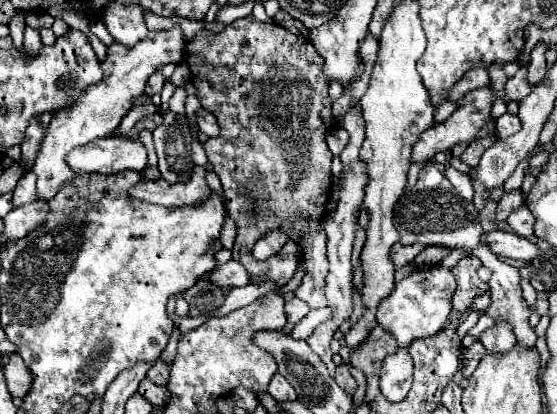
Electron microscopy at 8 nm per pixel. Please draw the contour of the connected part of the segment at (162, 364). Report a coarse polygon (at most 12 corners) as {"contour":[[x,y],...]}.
{"contour":[[157,359],[147,371],[155,385],[167,385],[171,365]]}

